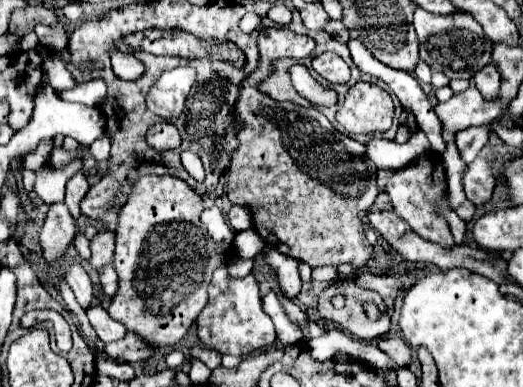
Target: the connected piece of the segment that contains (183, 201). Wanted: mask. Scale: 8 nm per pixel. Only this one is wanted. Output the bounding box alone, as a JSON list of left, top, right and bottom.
[107,175,223,349]

